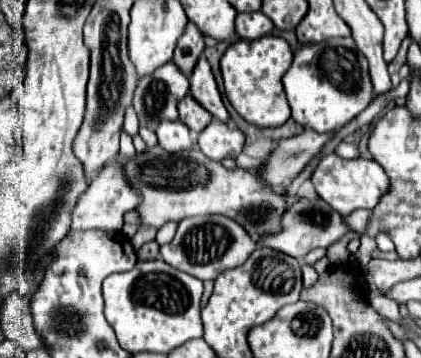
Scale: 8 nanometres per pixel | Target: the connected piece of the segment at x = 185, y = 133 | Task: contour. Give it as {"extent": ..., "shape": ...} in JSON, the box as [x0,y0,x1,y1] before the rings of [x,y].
{"extent":[158,121,194,153],"shape":[[[164,121],[158,125],[158,145],[168,153],[184,153],[190,151],[194,141],[190,137],[190,129],[182,121]]]}

